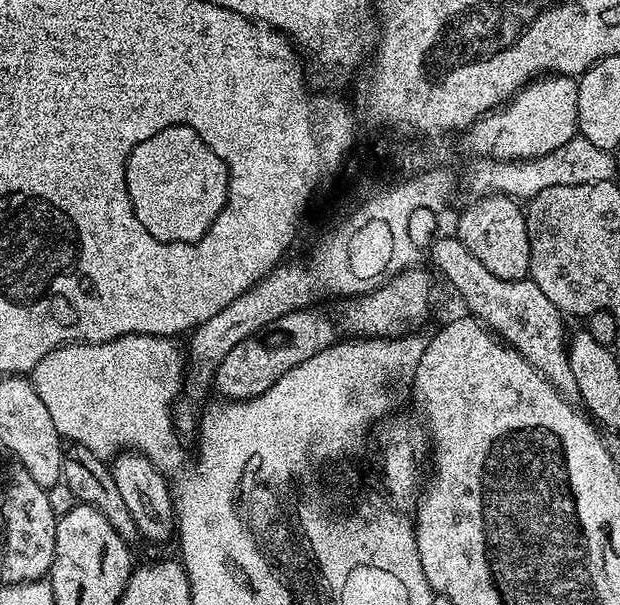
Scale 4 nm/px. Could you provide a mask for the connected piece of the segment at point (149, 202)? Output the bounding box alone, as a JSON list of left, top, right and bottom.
[124,127,228,244]

